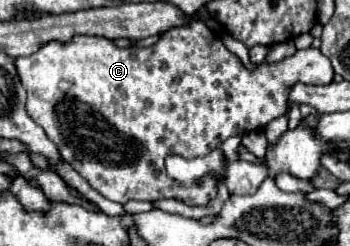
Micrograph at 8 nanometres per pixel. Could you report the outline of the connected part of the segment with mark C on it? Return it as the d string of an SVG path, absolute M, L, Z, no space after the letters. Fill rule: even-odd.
M198 19L168 29L150 47L120 49L100 37L74 37L68 45L54 41L28 57L18 57L16 67L28 91L26 105L30 117L56 141L62 157L100 195L116 203L178 199L192 207L208 205L216 197L218 179L214 173L206 173L198 183L186 187L168 177L164 165L168 155L180 155L184 159L204 157L232 135L264 131L272 119L286 115L288 95L296 83L328 85L334 77L328 57L314 47L296 51L278 63L256 65L250 71L224 47L222 39Z

